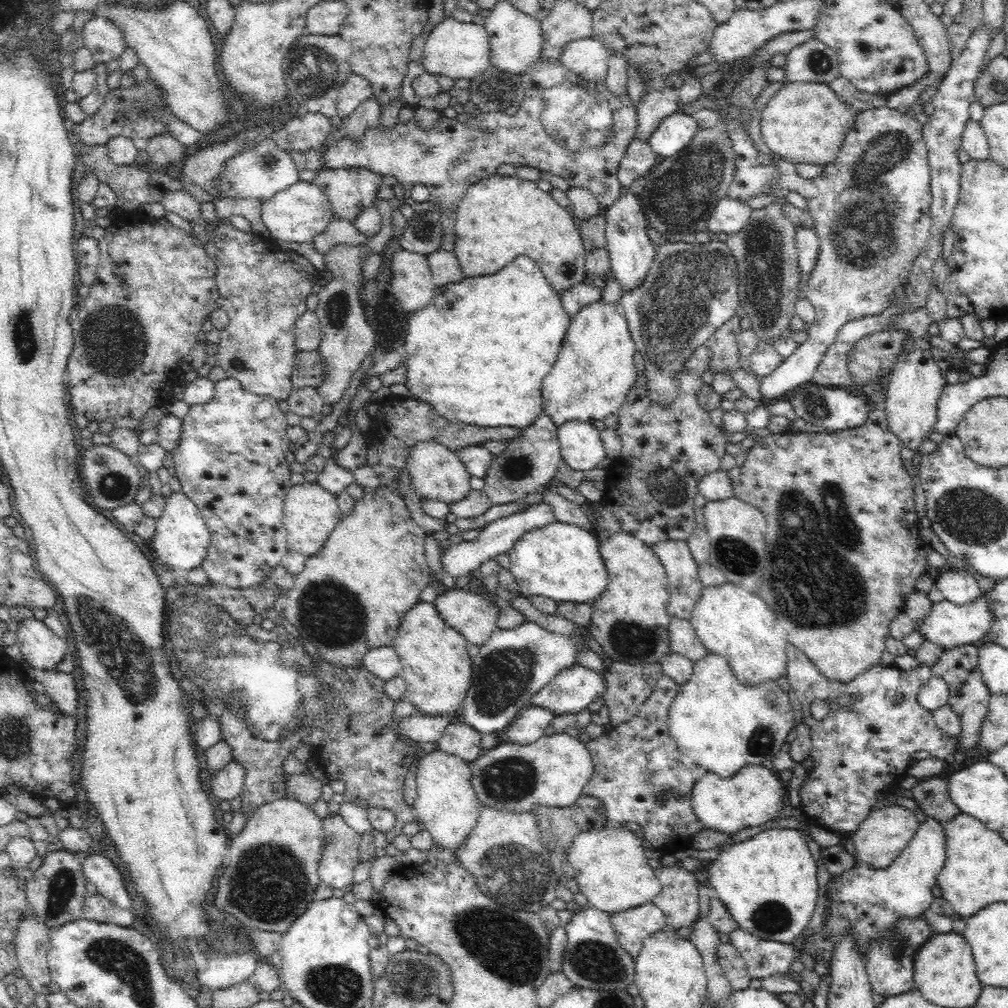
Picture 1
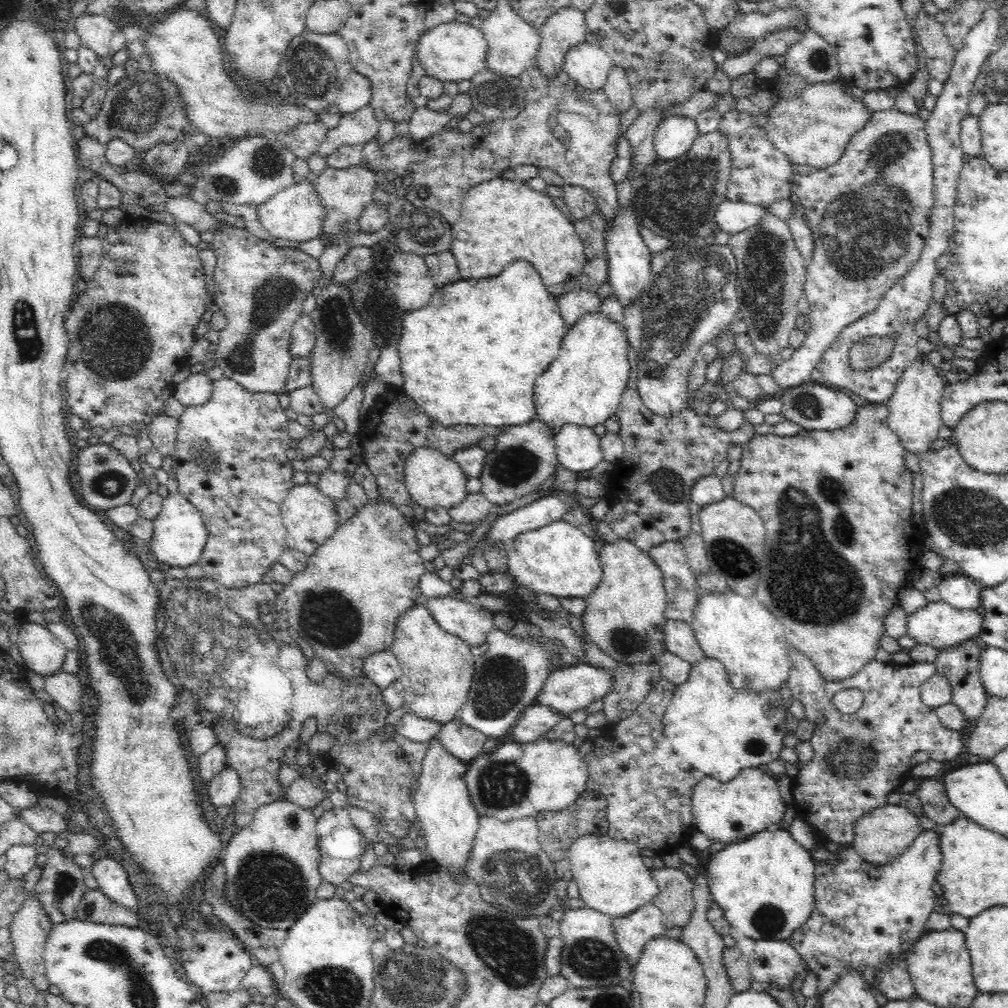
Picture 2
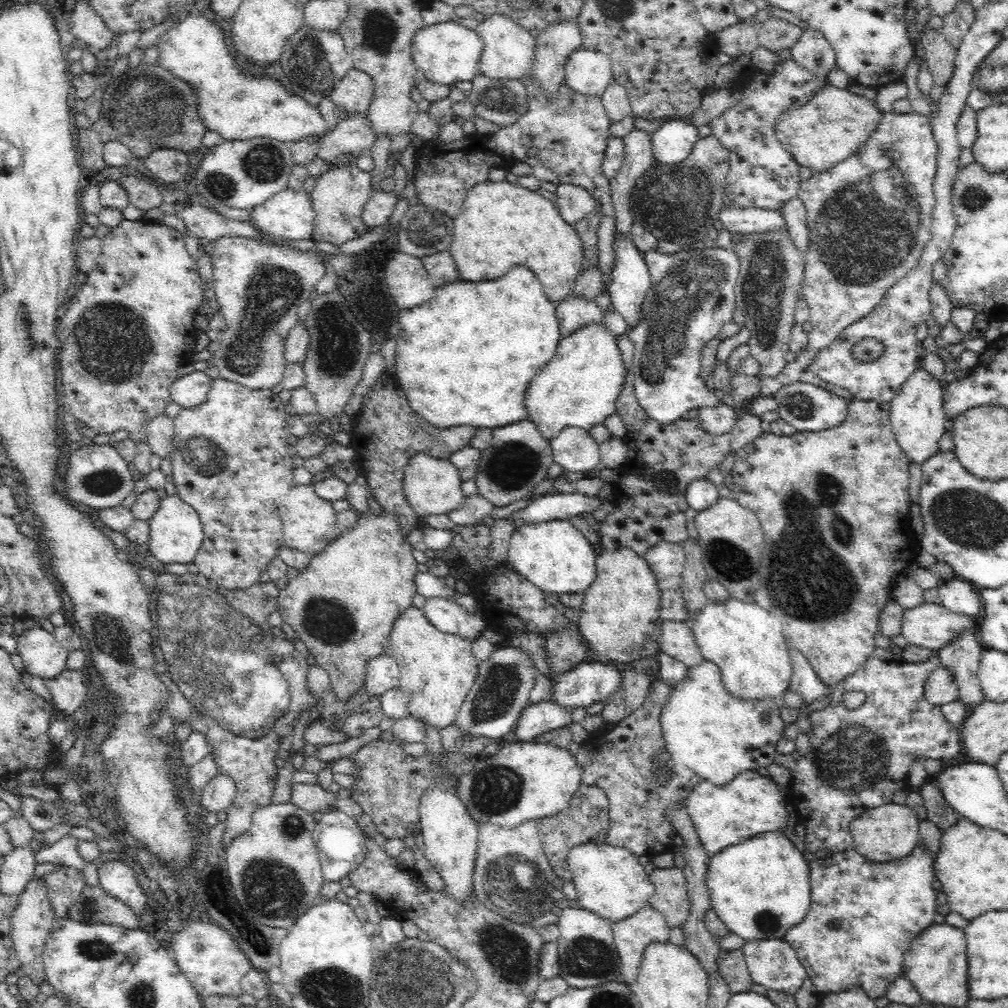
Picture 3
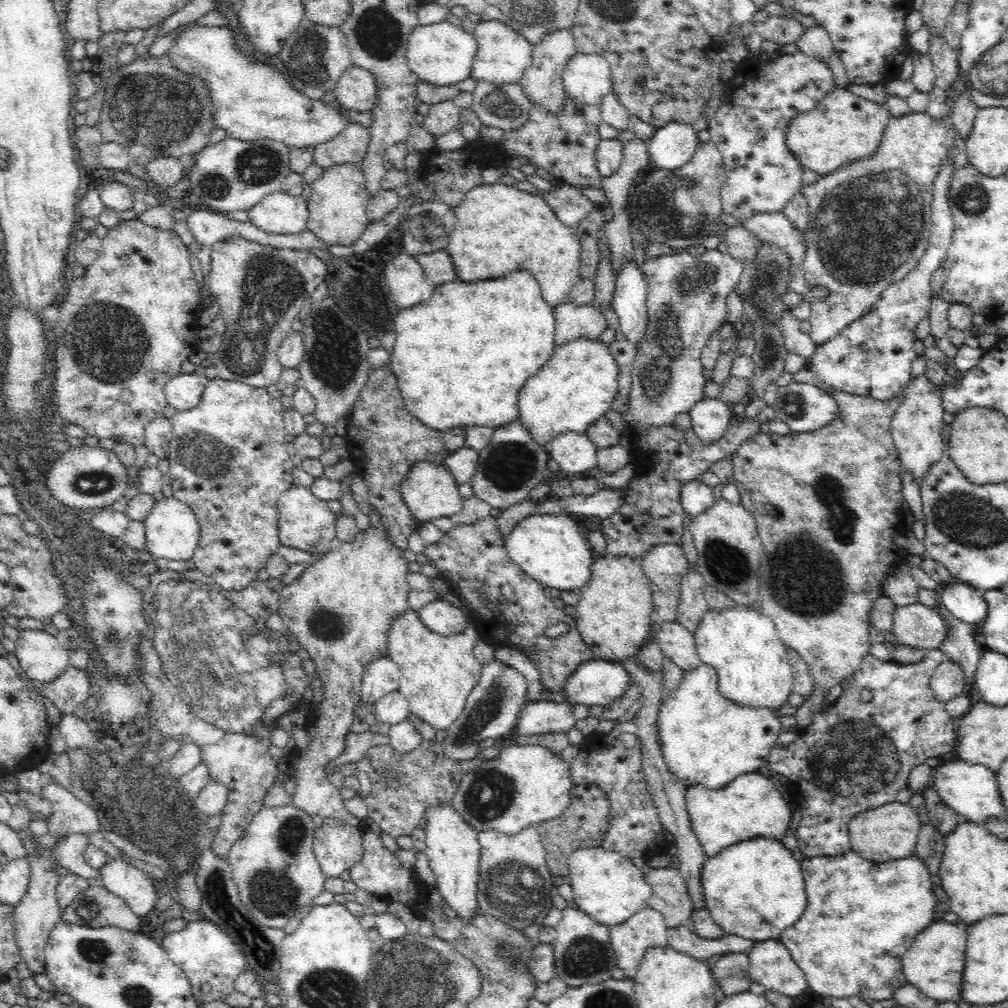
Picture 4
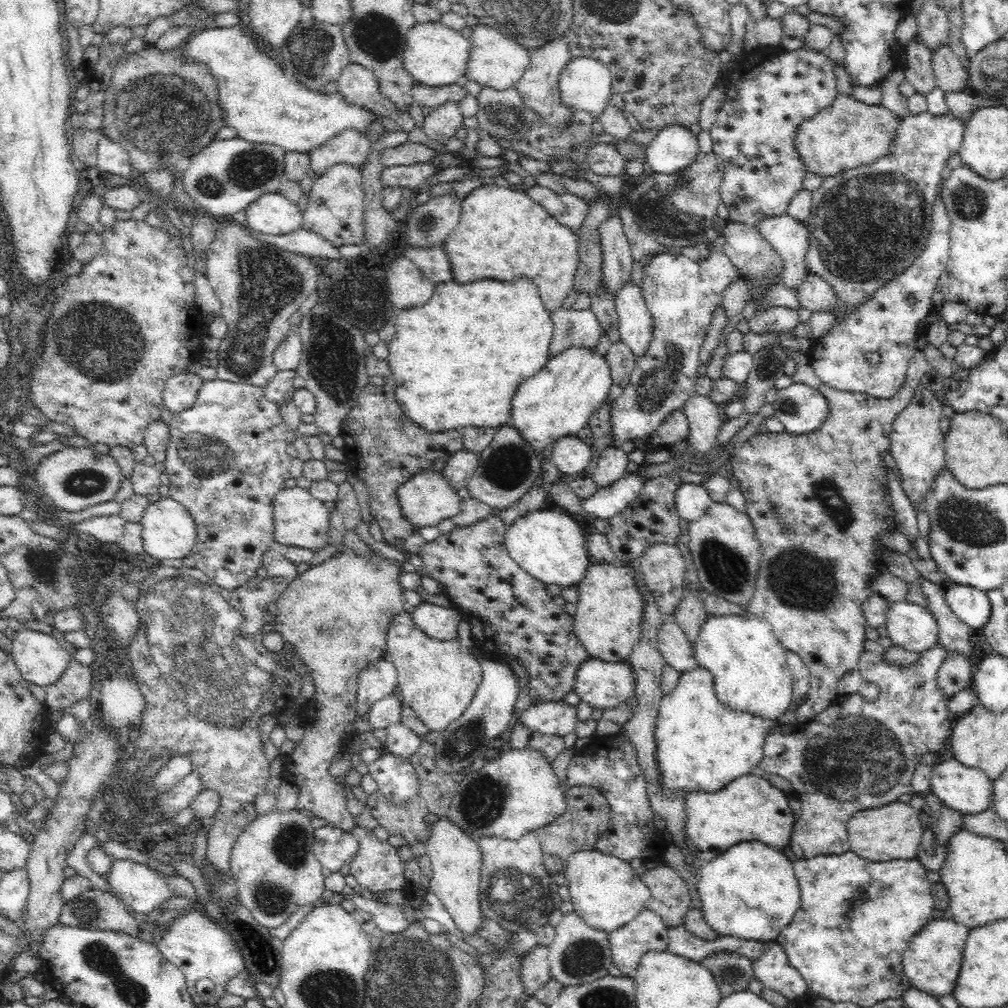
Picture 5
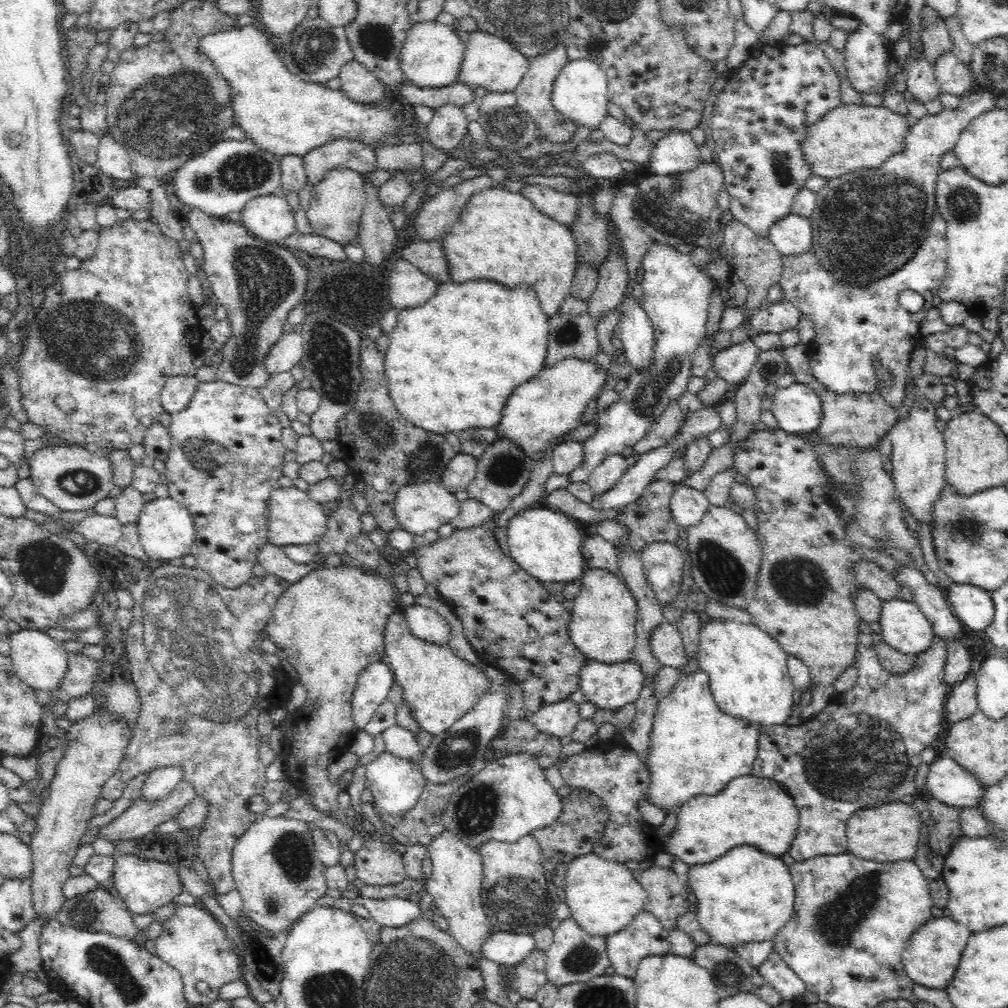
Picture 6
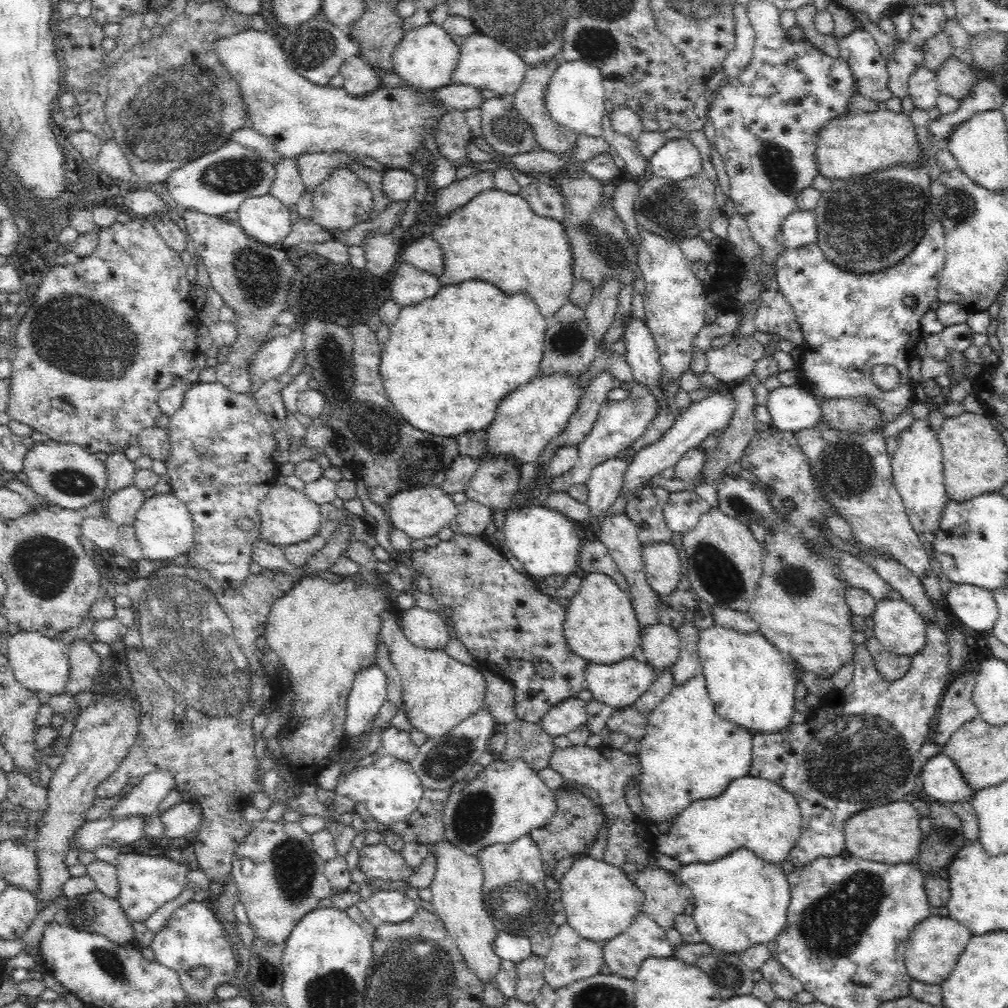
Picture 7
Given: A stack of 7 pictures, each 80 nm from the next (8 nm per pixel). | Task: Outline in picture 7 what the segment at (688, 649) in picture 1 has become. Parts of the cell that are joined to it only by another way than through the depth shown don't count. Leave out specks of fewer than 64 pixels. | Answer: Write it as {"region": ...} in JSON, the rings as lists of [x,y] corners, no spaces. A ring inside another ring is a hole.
{"region":[[[646,624],[644,628],[639,626],[640,648],[646,662],[654,669],[668,669],[679,652],[679,634],[671,626],[662,624]]]}

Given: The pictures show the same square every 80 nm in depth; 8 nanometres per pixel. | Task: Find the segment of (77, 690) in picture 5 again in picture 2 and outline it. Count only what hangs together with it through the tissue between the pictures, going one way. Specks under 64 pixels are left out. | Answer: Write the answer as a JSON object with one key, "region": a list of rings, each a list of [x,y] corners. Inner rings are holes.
{"region":[[[58,671],[56,674],[43,677],[42,694],[50,698],[60,708],[78,714],[82,706],[82,695],[84,693],[77,674]]]}

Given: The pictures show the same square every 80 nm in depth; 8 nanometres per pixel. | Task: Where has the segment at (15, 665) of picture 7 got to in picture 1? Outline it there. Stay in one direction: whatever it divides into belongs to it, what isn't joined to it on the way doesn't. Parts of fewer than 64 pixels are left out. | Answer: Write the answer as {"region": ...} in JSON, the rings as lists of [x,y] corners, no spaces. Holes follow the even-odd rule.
{"region":[[[25,619],[17,628],[16,645],[22,651],[23,664],[31,669],[56,671],[66,656],[67,641],[56,636],[43,621]]]}

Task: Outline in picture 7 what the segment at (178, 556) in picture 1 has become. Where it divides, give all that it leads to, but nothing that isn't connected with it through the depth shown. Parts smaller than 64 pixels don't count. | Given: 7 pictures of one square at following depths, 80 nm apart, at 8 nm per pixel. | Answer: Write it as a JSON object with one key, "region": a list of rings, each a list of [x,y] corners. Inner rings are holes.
{"region":[[[174,492],[154,495],[143,501],[133,522],[135,535],[146,560],[170,560],[188,553],[194,538],[194,523],[188,508]]]}

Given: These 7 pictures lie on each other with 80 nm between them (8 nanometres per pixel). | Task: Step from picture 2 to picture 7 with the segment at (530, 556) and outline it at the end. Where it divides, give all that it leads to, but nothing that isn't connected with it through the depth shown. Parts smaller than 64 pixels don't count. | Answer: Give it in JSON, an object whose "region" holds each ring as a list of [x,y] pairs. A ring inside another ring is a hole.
{"region":[[[528,506],[512,509],[504,524],[505,544],[510,552],[522,562],[529,576],[550,576],[550,574],[579,574],[577,559],[582,547],[574,521],[560,512],[542,506]]]}

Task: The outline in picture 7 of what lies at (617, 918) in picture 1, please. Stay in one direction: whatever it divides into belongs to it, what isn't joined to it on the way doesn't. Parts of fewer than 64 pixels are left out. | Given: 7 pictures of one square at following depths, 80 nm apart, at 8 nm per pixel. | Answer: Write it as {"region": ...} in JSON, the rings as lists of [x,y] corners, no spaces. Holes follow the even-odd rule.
{"region":[[[639,913],[626,929],[612,940],[603,944],[603,961],[610,967],[611,974],[633,980],[646,957],[672,957],[673,946],[666,939],[666,930],[658,926],[646,914]]]}

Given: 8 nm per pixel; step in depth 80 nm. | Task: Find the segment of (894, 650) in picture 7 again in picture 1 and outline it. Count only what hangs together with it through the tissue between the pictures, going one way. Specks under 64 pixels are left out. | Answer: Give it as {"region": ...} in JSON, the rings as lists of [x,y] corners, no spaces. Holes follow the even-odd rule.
{"region":[[[982,593],[975,601],[968,604],[955,605],[946,599],[930,606],[930,612],[914,622],[914,632],[922,636],[924,641],[936,644],[941,648],[952,649],[962,645],[980,645],[988,634],[993,615],[990,612],[988,598]]]}

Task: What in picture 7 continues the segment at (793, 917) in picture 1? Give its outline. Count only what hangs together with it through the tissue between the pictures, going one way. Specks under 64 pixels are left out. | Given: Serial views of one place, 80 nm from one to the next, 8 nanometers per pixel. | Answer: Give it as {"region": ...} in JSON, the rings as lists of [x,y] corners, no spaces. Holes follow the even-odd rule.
{"region":[[[740,848],[712,863],[682,864],[675,876],[678,883],[686,885],[692,891],[689,912],[696,929],[702,935],[702,942],[710,945],[714,951],[742,956],[751,946],[774,942],[786,925],[786,914],[790,903],[787,876],[781,867],[761,860],[749,849]]]}

